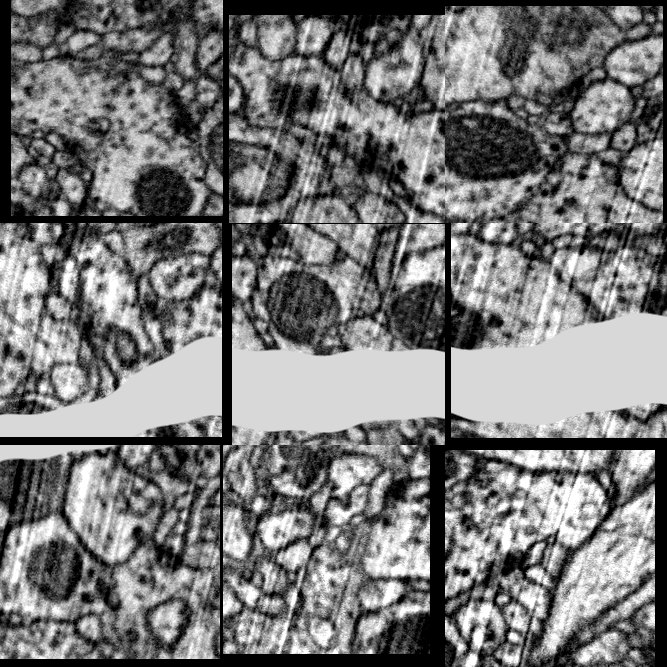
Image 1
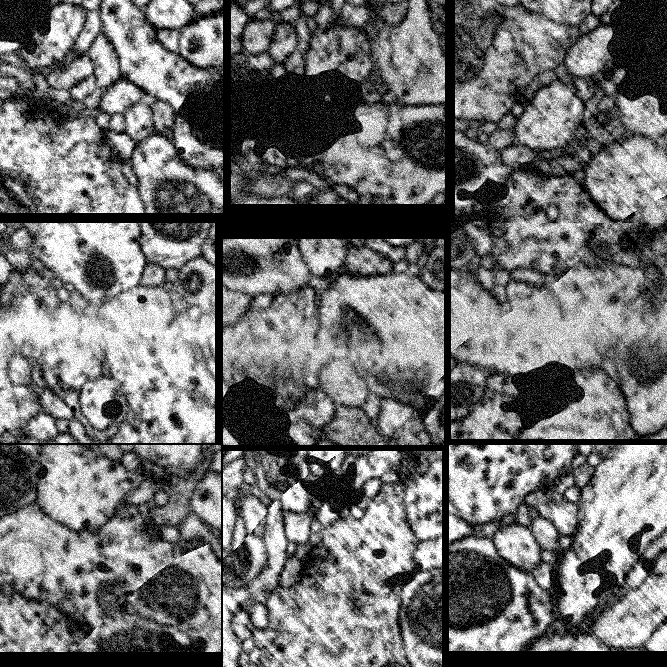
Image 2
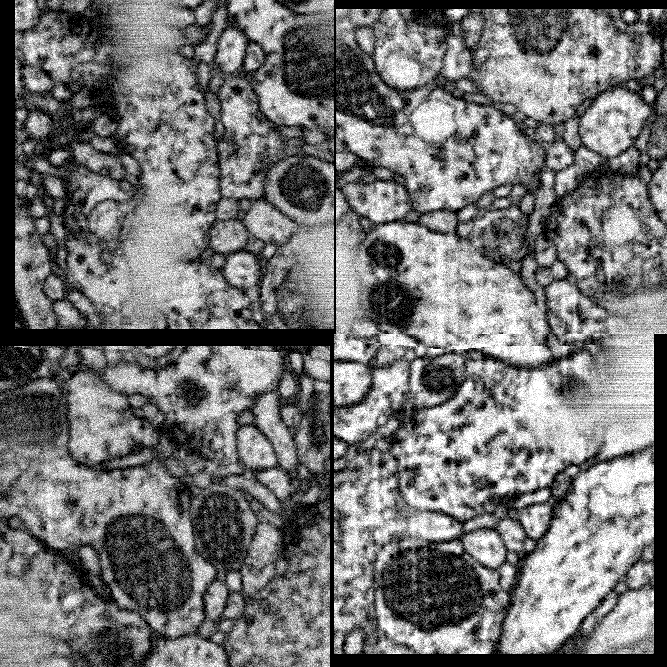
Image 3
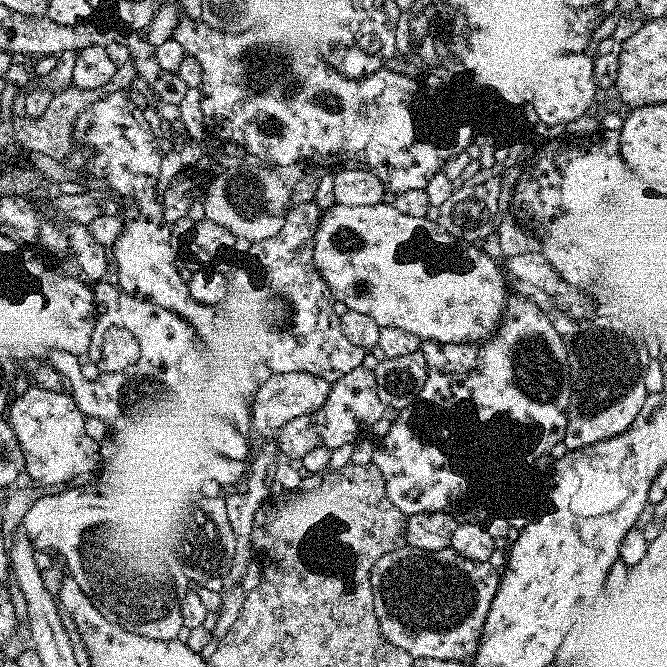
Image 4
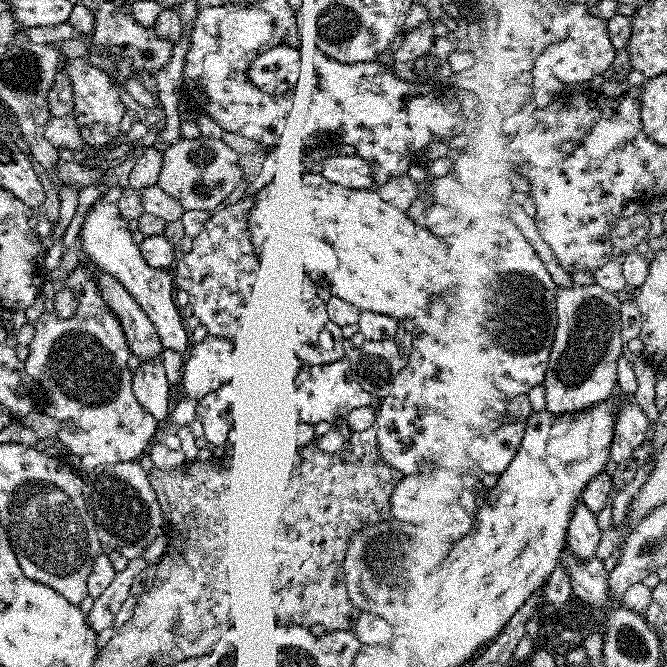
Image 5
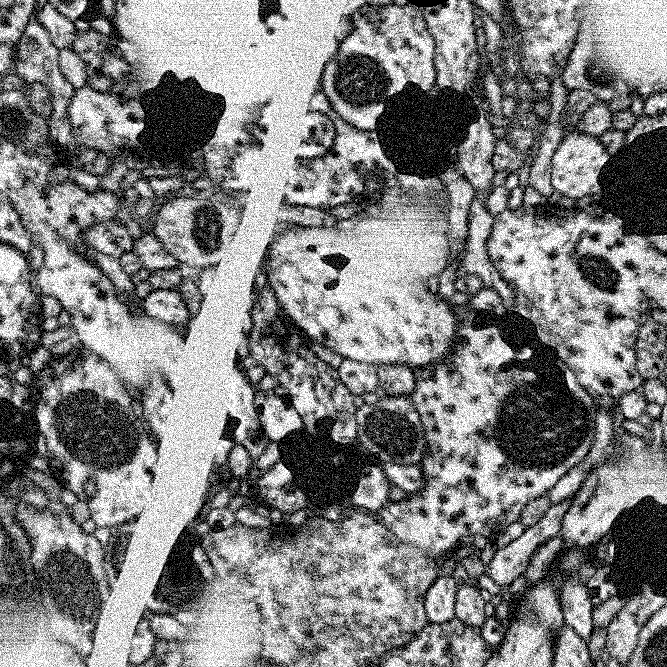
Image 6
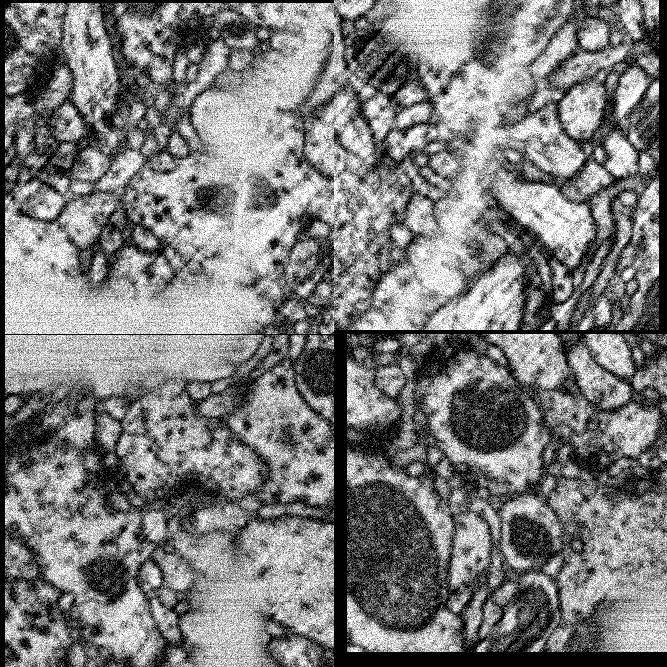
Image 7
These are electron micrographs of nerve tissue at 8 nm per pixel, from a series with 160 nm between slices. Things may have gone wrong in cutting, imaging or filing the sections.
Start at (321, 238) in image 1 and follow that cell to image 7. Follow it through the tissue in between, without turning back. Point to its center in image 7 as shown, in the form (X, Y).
(177, 574)

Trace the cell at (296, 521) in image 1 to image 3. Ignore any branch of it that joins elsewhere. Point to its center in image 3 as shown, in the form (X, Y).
(267, 409)

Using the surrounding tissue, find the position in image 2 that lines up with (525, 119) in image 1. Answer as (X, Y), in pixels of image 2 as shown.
(482, 130)

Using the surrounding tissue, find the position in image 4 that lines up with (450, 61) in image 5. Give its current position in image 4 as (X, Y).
(442, 66)

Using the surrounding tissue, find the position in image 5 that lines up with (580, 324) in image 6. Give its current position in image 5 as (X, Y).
(564, 210)

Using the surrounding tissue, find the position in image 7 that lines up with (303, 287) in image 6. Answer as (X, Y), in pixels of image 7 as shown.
(301, 589)

